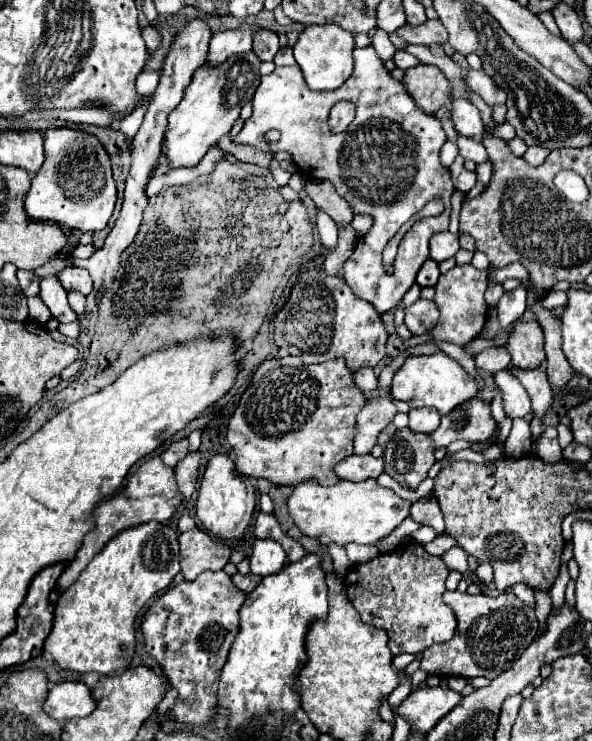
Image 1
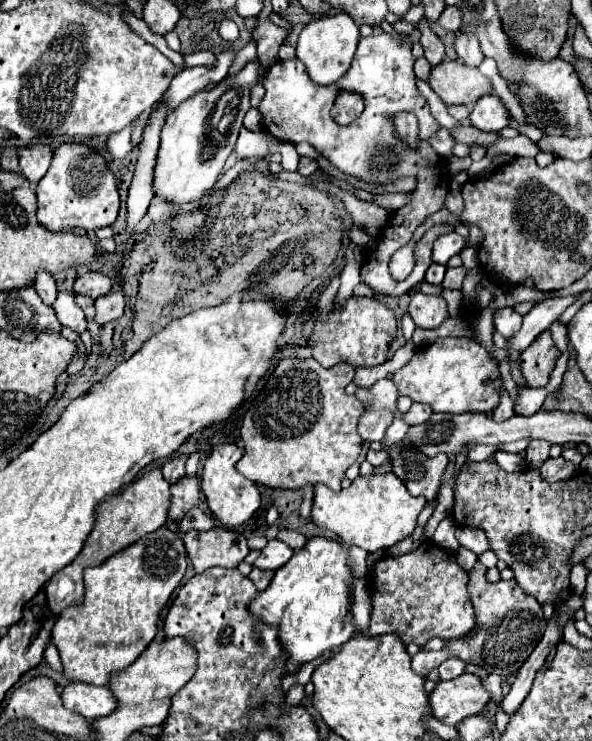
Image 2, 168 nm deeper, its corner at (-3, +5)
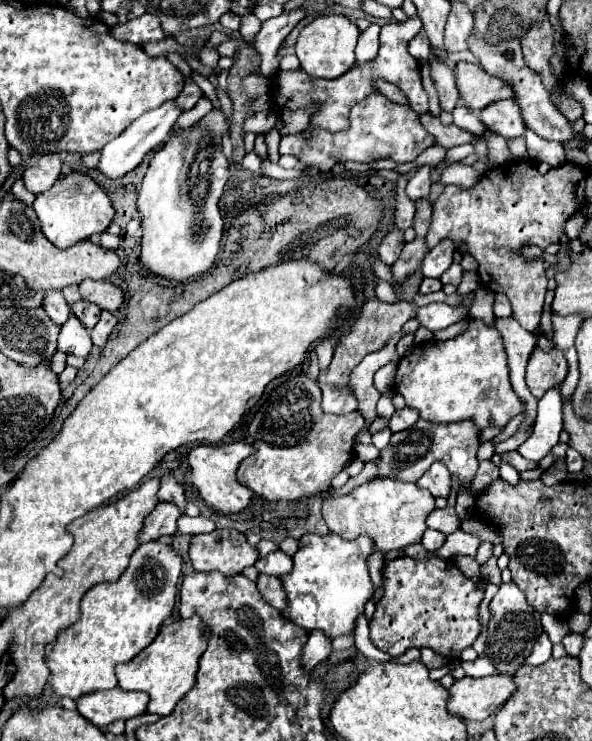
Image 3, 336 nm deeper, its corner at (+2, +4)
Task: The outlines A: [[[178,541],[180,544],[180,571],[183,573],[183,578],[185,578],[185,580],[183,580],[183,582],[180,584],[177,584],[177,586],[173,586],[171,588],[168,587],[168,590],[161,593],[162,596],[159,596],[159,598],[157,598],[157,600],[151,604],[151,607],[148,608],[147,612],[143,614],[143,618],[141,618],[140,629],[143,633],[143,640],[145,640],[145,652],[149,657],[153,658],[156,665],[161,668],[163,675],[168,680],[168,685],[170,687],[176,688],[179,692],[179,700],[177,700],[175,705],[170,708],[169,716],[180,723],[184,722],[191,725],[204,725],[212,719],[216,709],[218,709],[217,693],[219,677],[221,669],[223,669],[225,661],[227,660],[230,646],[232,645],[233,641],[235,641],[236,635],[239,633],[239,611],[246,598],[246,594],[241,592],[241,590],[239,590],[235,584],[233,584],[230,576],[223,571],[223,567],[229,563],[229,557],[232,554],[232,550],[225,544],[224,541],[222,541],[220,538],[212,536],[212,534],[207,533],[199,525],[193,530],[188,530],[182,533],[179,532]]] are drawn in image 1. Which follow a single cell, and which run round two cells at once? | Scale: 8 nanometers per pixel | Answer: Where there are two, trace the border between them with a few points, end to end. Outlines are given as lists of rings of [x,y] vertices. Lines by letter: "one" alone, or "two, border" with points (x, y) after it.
A: two, border (222, 570), (206, 569), (193, 579), (185, 580)

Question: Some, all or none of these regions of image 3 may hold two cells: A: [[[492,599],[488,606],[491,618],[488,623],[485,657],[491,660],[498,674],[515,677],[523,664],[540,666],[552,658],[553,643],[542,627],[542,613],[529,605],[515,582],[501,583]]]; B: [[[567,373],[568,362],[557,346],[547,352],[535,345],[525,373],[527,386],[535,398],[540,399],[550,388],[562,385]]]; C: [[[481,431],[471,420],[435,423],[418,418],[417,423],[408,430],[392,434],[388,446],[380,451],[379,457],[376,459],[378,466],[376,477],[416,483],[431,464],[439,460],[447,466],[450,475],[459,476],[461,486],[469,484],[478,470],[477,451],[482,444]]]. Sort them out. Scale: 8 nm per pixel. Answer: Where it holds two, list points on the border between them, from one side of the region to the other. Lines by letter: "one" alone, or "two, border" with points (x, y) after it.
A: two, border (544, 631), (534, 642), (530, 653), (526, 657), (526, 662)
B: one
C: one

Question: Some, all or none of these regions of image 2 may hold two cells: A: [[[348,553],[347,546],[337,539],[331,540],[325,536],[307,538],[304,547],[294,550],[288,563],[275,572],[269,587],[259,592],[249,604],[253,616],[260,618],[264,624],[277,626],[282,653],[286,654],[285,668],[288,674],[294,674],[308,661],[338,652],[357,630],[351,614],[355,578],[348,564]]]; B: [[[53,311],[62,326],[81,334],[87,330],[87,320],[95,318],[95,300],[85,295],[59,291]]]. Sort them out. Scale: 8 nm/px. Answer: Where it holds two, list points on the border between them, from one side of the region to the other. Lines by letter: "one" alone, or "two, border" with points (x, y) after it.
A: one
B: two, border (75, 294), (74, 301), (87, 319)

